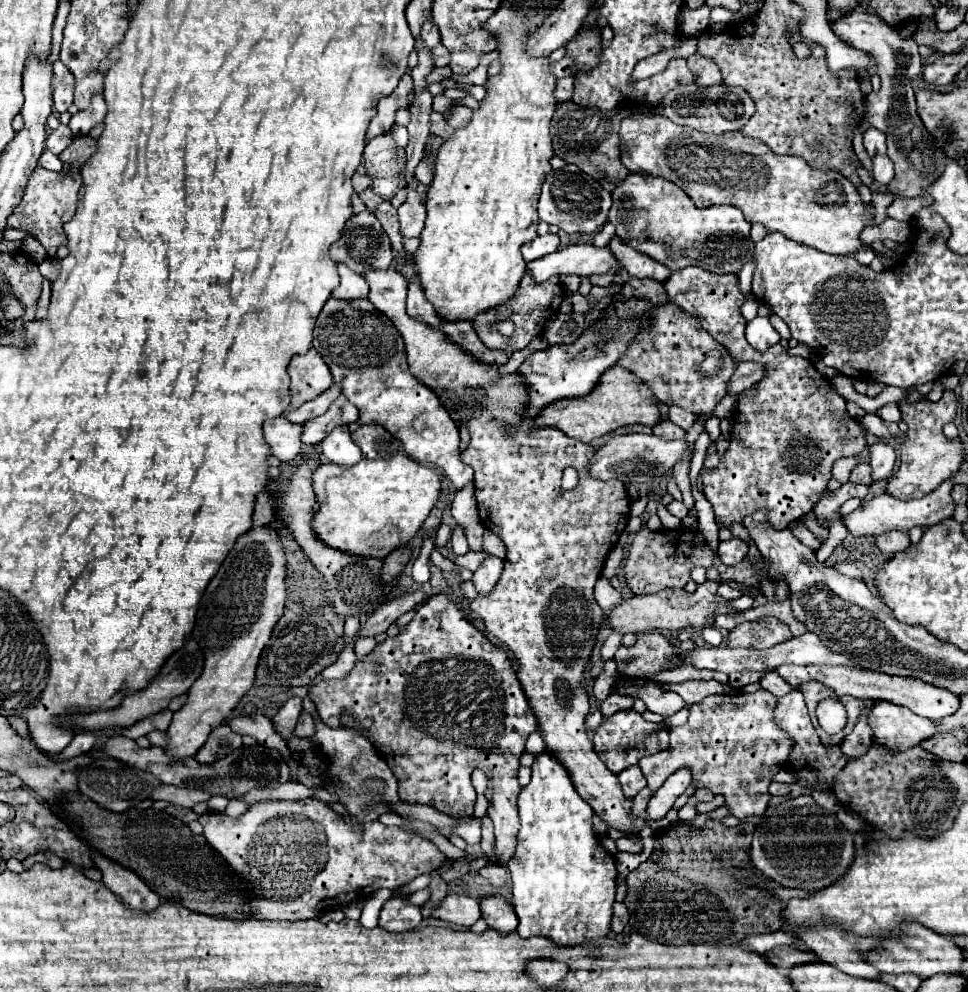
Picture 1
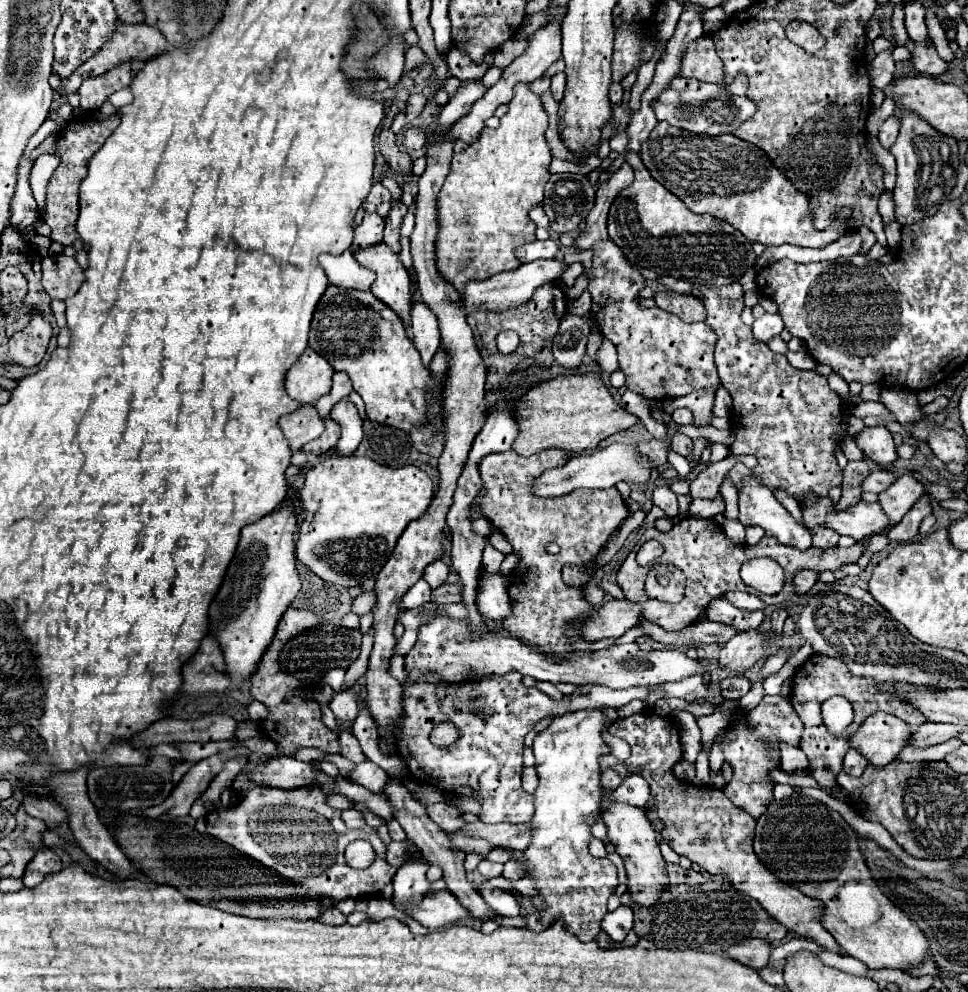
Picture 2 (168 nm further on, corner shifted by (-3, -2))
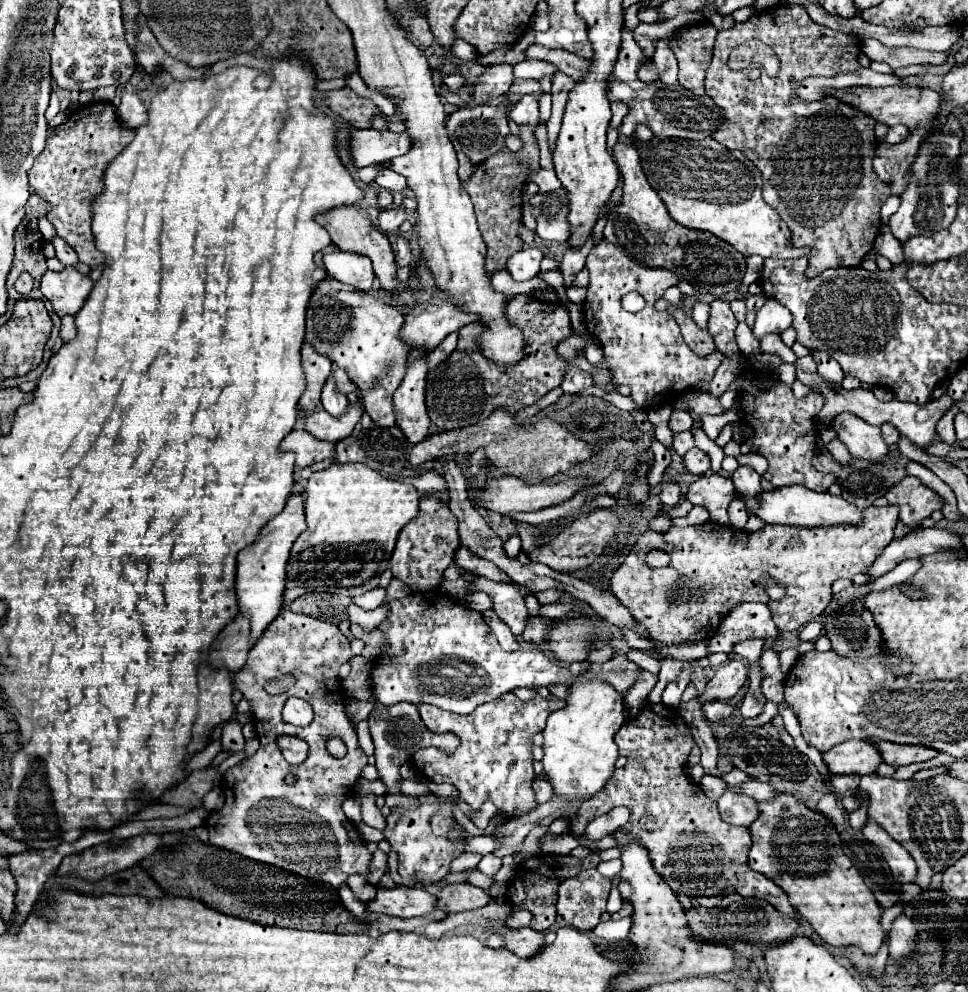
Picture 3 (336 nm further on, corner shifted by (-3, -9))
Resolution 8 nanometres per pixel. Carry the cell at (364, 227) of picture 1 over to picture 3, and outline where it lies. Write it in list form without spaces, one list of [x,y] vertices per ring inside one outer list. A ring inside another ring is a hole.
[[[393,207],[393,209],[385,209],[381,211],[379,219],[377,219],[377,227],[381,231],[387,231],[387,233],[397,233],[399,231],[399,225],[407,221],[407,213],[403,207]]]

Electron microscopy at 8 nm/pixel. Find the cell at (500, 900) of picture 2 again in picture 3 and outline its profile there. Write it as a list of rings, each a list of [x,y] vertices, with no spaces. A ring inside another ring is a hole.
[[[451,883],[437,893],[437,907],[447,913],[481,909],[491,901],[491,897],[469,883]]]

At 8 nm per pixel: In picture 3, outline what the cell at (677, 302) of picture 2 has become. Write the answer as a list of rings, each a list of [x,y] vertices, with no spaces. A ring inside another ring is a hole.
[[[673,305],[667,311],[673,313],[675,321],[681,327],[681,335],[683,335],[685,343],[689,343],[689,347],[693,347],[693,351],[697,351],[699,355],[707,355],[709,351],[715,351],[715,343],[713,343],[711,335],[705,329],[697,327],[697,323],[685,311],[681,311],[681,309],[673,307]]]

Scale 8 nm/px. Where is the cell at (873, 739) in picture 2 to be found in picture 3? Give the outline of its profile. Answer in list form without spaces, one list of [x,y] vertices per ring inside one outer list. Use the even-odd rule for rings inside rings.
[[[845,741],[823,753],[823,763],[831,775],[871,775],[881,765],[881,755],[877,747],[869,741]]]

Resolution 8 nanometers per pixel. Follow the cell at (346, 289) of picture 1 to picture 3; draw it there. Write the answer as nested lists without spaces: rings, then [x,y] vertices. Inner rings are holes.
[[[335,251],[329,255],[323,255],[323,261],[331,279],[353,285],[355,289],[365,291],[365,293],[373,287],[375,273],[373,273],[371,261],[365,255]]]

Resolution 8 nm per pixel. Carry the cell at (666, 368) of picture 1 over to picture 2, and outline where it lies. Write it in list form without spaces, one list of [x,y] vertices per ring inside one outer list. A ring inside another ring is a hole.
[[[597,242],[593,246],[595,256],[593,256],[593,266],[587,274],[589,280],[589,292],[593,298],[593,306],[591,306],[591,314],[595,324],[601,326],[601,332],[615,344],[617,352],[619,352],[619,368],[625,372],[627,376],[627,388],[643,394],[647,398],[657,398],[657,400],[665,400],[665,398],[679,398],[679,396],[687,396],[691,392],[697,390],[717,390],[721,386],[721,380],[717,376],[717,368],[715,368],[715,360],[713,360],[713,350],[715,350],[715,332],[705,324],[705,322],[693,322],[687,324],[681,318],[677,318],[675,314],[669,314],[657,306],[653,308],[641,308],[635,300],[637,300],[637,292],[643,288],[643,276],[639,274],[637,268],[629,266],[629,262],[625,260],[623,252],[619,250],[619,246],[615,242]]]

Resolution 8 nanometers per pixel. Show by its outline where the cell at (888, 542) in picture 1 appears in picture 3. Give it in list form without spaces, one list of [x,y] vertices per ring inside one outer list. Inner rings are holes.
[[[917,477],[903,479],[899,485],[891,487],[885,493],[885,497],[891,505],[899,507],[899,519],[907,525],[921,523],[933,511],[941,509],[945,503],[935,491],[923,485]]]

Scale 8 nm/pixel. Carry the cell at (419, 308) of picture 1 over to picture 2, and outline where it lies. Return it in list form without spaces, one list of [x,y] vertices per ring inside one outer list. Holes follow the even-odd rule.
[[[415,302],[411,310],[411,332],[413,342],[421,354],[423,366],[429,368],[431,358],[439,350],[439,328],[437,328],[437,316],[433,316],[431,308],[425,302]]]

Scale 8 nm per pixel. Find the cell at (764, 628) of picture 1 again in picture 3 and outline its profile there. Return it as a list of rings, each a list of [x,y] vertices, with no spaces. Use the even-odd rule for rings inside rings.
[[[729,661],[715,671],[713,679],[707,681],[705,691],[699,695],[699,703],[707,701],[729,701],[747,681],[747,667],[739,661]]]

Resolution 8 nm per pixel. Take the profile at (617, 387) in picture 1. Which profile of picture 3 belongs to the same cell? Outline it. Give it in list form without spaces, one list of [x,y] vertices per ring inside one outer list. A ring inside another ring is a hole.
[[[495,409],[481,423],[469,425],[465,429],[457,429],[457,431],[439,431],[425,437],[421,443],[417,443],[411,449],[409,461],[413,465],[421,465],[427,461],[441,461],[445,457],[469,459],[469,455],[473,455],[473,451],[477,451],[479,447],[485,451],[489,463],[493,463],[497,471],[517,477],[525,483],[541,483],[561,471],[571,469],[573,465],[589,459],[595,453],[593,445],[571,435],[571,431],[565,429],[565,425],[559,425],[551,419],[543,419],[533,427],[521,427],[521,425],[515,425],[513,413]]]

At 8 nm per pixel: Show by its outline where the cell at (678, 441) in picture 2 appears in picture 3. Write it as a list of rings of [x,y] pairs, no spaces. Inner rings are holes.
[[[693,447],[691,451],[687,451],[687,455],[683,455],[683,465],[693,475],[703,475],[711,467],[709,455],[703,453],[703,451],[699,451],[697,447]]]

